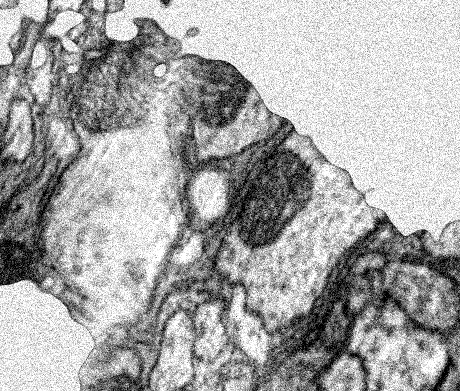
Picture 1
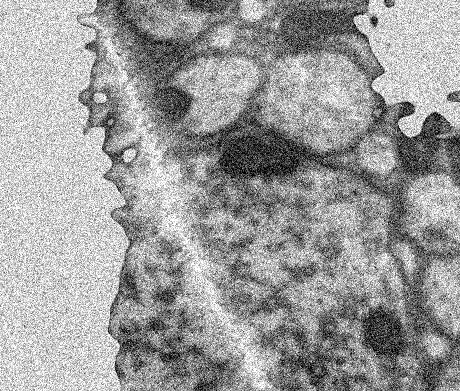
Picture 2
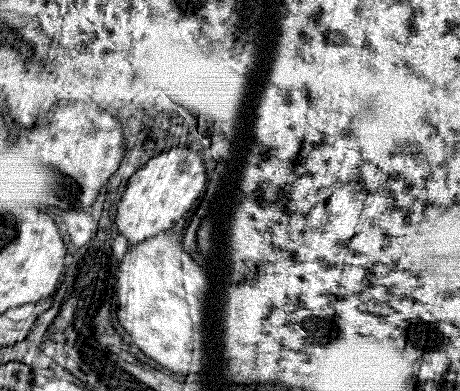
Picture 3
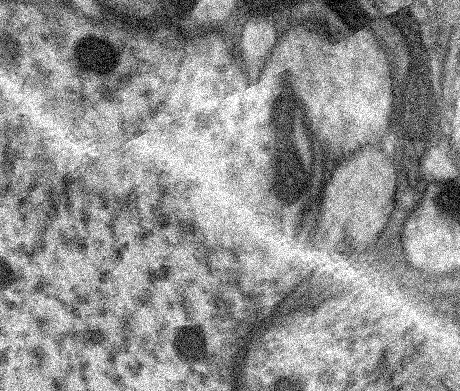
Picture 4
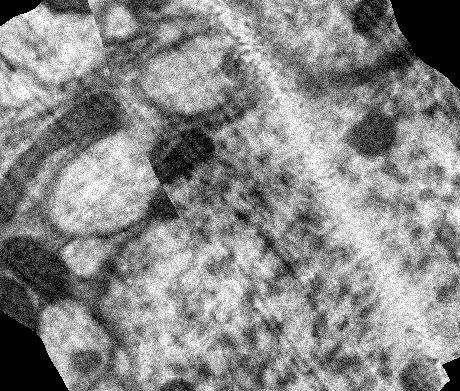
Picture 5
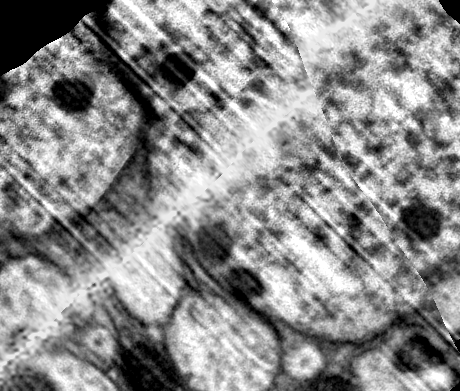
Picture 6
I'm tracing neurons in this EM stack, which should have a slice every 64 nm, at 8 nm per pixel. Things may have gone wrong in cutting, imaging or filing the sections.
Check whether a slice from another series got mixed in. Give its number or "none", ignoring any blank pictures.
1

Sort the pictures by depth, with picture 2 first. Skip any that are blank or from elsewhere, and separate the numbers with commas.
2, 5, 4, 3, 6

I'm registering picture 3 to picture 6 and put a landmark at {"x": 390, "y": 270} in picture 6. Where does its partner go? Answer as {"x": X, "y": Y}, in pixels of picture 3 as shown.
{"x": 291, "y": 344}

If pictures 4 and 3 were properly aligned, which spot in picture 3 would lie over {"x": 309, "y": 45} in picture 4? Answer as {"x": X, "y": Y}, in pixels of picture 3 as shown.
{"x": 180, "y": 350}

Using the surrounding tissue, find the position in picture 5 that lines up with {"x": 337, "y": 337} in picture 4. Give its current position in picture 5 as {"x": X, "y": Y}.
{"x": 297, "y": 3}

